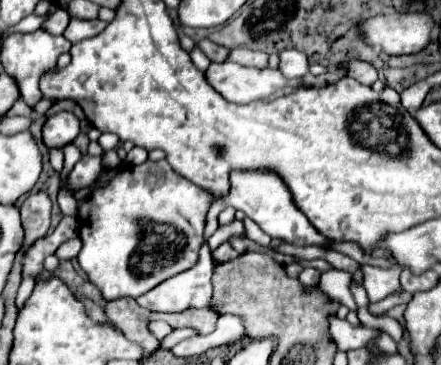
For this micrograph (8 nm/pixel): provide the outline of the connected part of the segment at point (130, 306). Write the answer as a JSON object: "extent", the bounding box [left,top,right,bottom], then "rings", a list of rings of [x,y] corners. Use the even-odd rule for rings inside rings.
{"extent":[104,297,158,347],"rings":[[[122,297],[108,302],[104,308],[107,317],[124,332],[126,338],[140,338],[143,347],[154,347],[158,344],[156,337],[148,330],[148,324],[154,316],[154,312],[144,310],[138,306],[135,299]]]}

